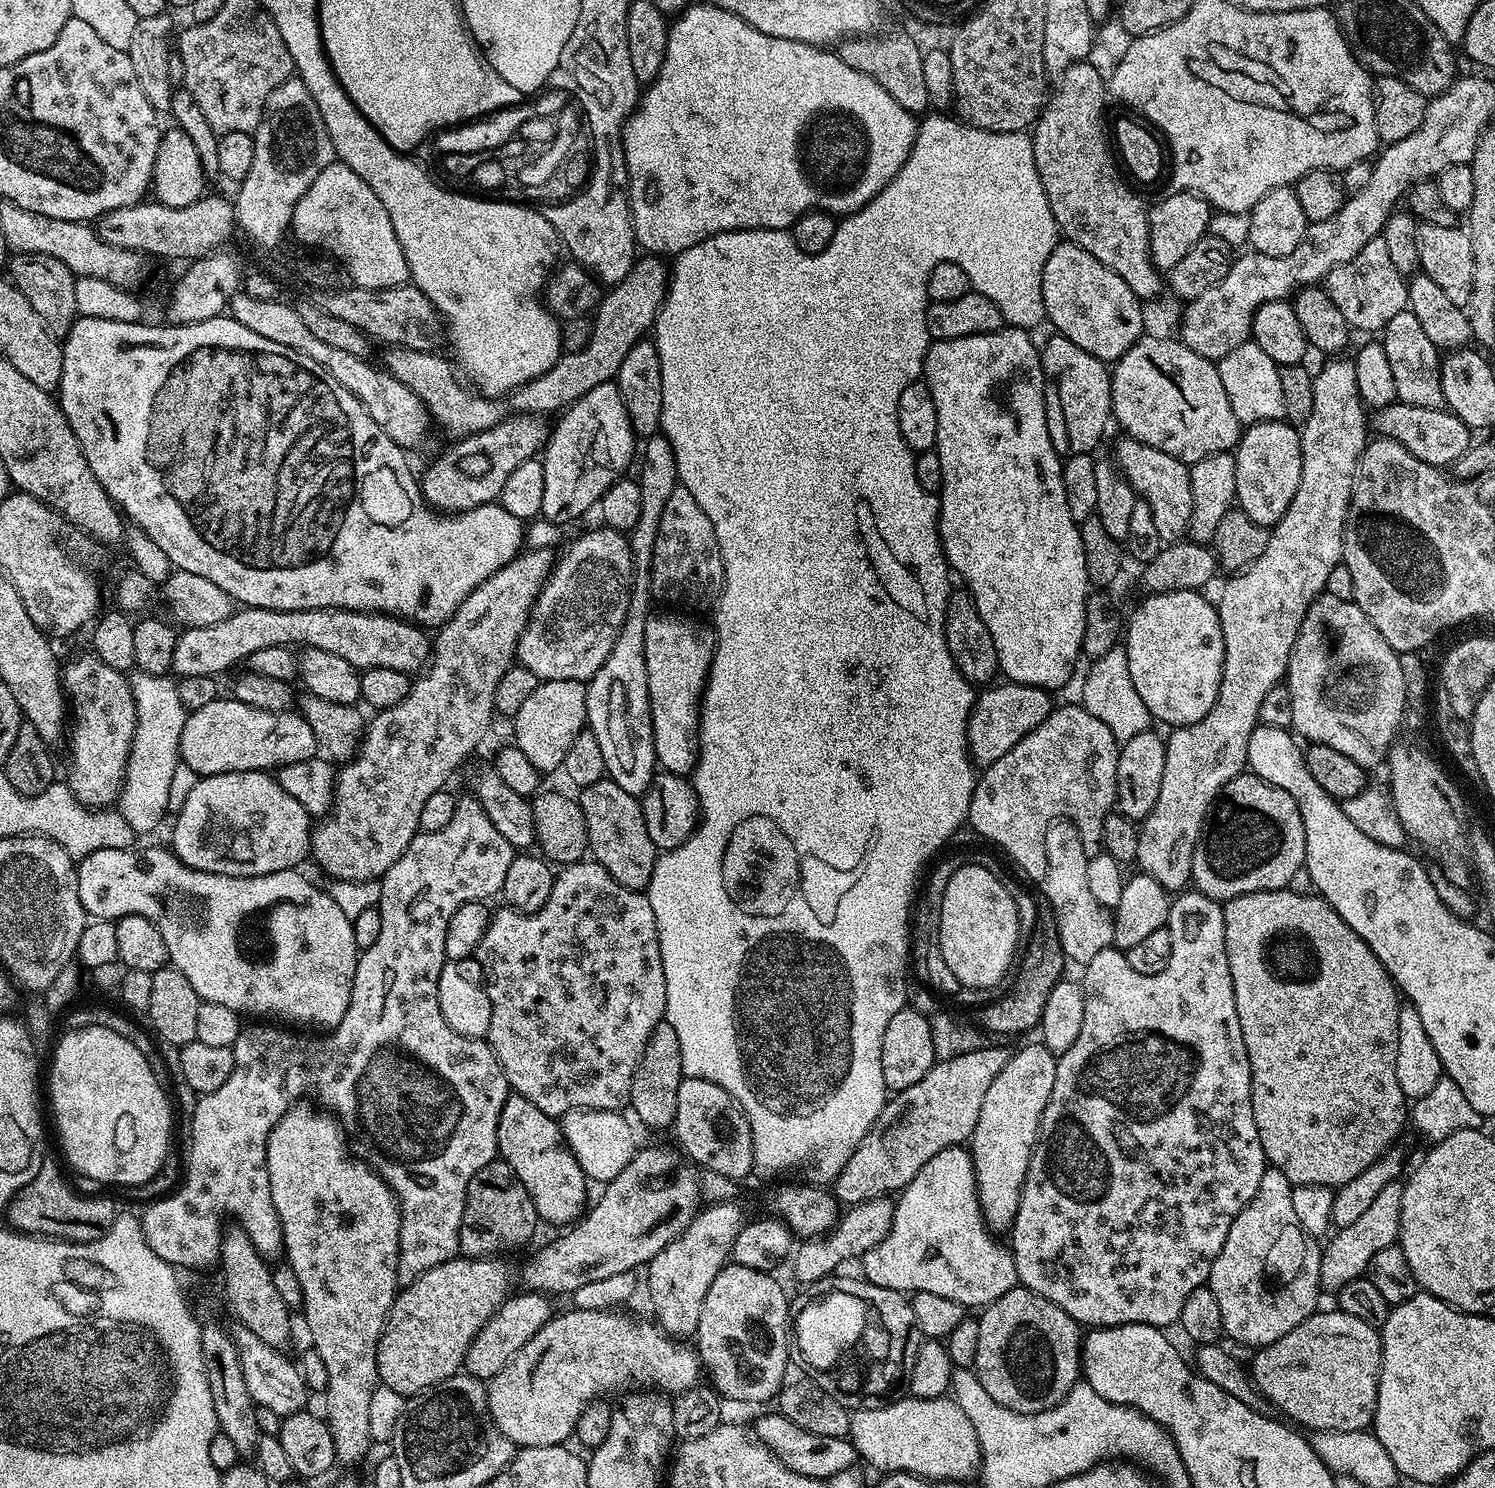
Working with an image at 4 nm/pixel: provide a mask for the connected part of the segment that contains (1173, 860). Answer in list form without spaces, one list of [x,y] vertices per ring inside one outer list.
[[[1332,358],[1328,365],[1319,373],[1318,371],[1312,377],[1312,385],[1314,386],[1314,410],[1310,414],[1310,418],[1302,426],[1300,432],[1300,449],[1302,450],[1302,478],[1298,490],[1294,494],[1294,498],[1290,502],[1290,506],[1286,510],[1286,514],[1278,521],[1271,529],[1268,541],[1266,542],[1266,550],[1262,550],[1262,554],[1258,554],[1258,558],[1253,564],[1247,568],[1235,573],[1231,577],[1232,580],[1220,592],[1220,600],[1218,599],[1218,611],[1220,613],[1220,629],[1224,635],[1224,673],[1222,674],[1222,682],[1218,690],[1218,698],[1214,702],[1214,706],[1210,706],[1210,710],[1206,714],[1206,718],[1202,718],[1193,724],[1181,724],[1171,729],[1172,733],[1167,733],[1164,749],[1166,750],[1166,770],[1162,770],[1162,790],[1158,790],[1158,802],[1154,802],[1154,810],[1150,810],[1150,814],[1139,825],[1138,831],[1138,854],[1136,855],[1135,863],[1140,864],[1139,871],[1145,876],[1154,878],[1154,882],[1158,882],[1164,887],[1169,894],[1179,893],[1181,890],[1189,887],[1192,879],[1192,859],[1194,858],[1194,850],[1196,843],[1200,841],[1200,831],[1204,829],[1204,822],[1208,819],[1208,809],[1212,807],[1216,800],[1216,795],[1226,786],[1226,782],[1230,782],[1234,777],[1239,776],[1245,771],[1248,762],[1248,743],[1250,742],[1250,734],[1255,730],[1259,710],[1262,705],[1262,698],[1269,693],[1270,689],[1279,685],[1285,679],[1288,670],[1288,659],[1292,653],[1294,642],[1300,633],[1302,626],[1302,618],[1306,614],[1306,610],[1316,601],[1316,597],[1325,591],[1327,586],[1327,578],[1330,575],[1330,570],[1334,566],[1338,566],[1344,559],[1344,519],[1348,516],[1348,504],[1352,500],[1352,481],[1356,478],[1356,464],[1360,460],[1360,455],[1364,452],[1364,445],[1369,439],[1370,433],[1364,424],[1360,424],[1364,420],[1364,412],[1366,413],[1365,405],[1362,403],[1358,394],[1358,378],[1354,378],[1354,366],[1352,360],[1340,360],[1344,358]]]

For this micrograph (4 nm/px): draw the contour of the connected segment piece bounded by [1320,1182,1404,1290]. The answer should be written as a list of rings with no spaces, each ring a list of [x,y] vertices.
[[[1403,1183],[1385,1186],[1378,1198],[1374,1198],[1374,1206],[1370,1206],[1370,1210],[1364,1211],[1355,1222],[1350,1222],[1350,1226],[1339,1229],[1335,1233],[1337,1236],[1328,1245],[1323,1245],[1320,1253],[1320,1282],[1325,1289],[1339,1290],[1346,1282],[1361,1279],[1367,1273],[1370,1258],[1374,1258],[1378,1250],[1386,1250],[1386,1246],[1397,1243],[1403,1193]]]

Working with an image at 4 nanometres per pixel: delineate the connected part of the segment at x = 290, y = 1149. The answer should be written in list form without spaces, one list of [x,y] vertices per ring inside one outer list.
[[[308,1103],[293,1104],[270,1134],[266,1146],[270,1198],[274,1198],[274,1210],[284,1235],[283,1255],[294,1274],[298,1274],[298,1286],[302,1286],[302,1315],[312,1335],[311,1347],[326,1362],[328,1388],[322,1394],[322,1412],[334,1438],[336,1458],[341,1465],[356,1464],[374,1444],[370,1434],[370,1398],[378,1387],[376,1344],[398,1291],[400,1202],[392,1187],[369,1164],[350,1155],[346,1133],[339,1123],[315,1103]]]

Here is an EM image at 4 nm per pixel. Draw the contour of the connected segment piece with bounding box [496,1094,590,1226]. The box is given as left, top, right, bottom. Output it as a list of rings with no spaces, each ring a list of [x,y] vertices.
[[[515,1094],[509,1095],[508,1101],[502,1106],[502,1114],[498,1118],[496,1151],[499,1159],[507,1162],[510,1170],[514,1170],[514,1174],[522,1182],[522,1186],[526,1186],[526,1190],[532,1195],[537,1217],[543,1223],[545,1220],[548,1224],[568,1226],[584,1215],[586,1211],[584,1199],[588,1196],[589,1181],[585,1177],[578,1158],[564,1141],[559,1123],[542,1110],[538,1110],[538,1106],[534,1106],[534,1102]]]

